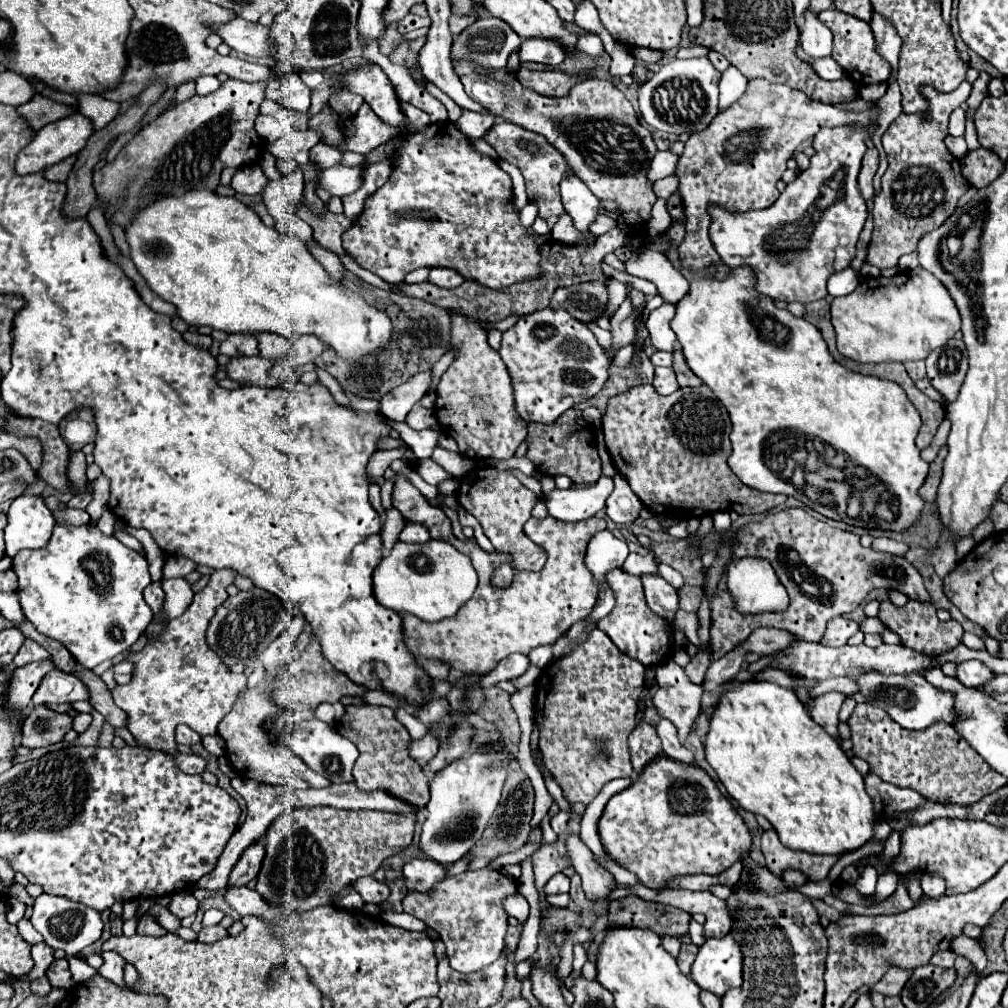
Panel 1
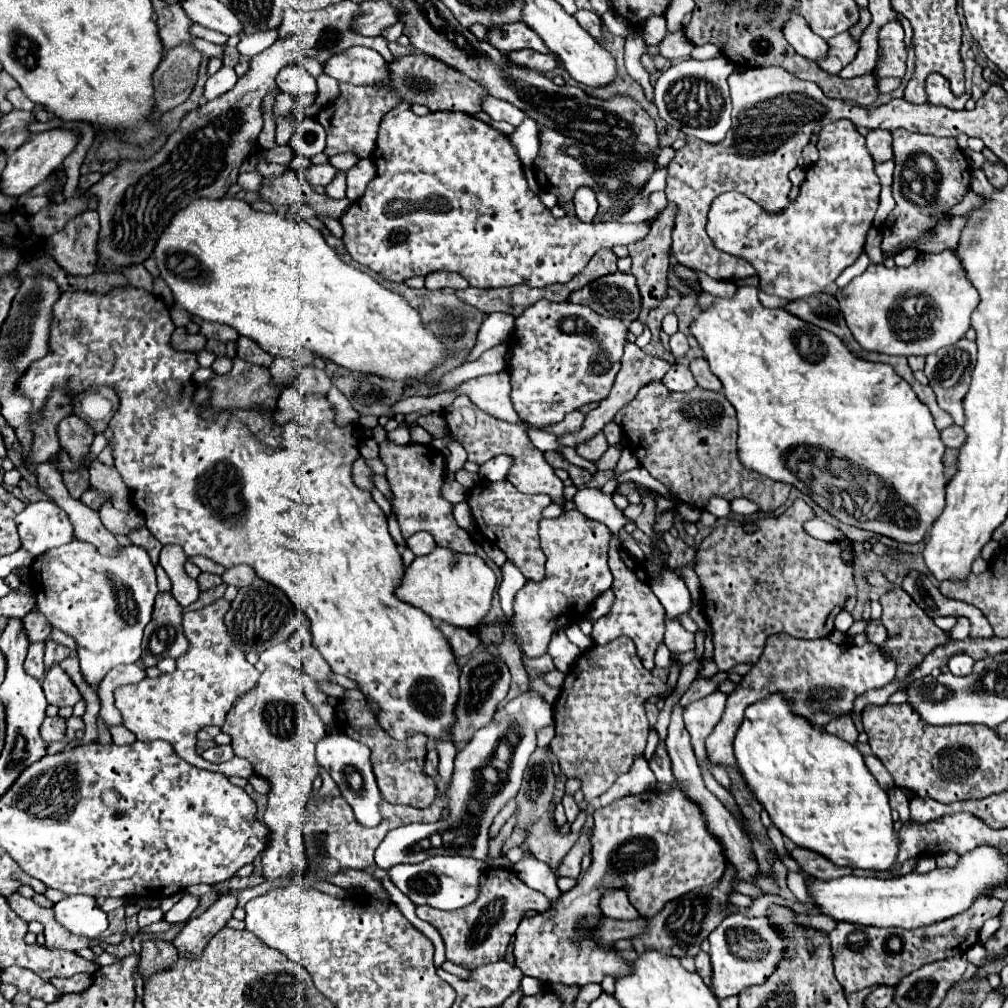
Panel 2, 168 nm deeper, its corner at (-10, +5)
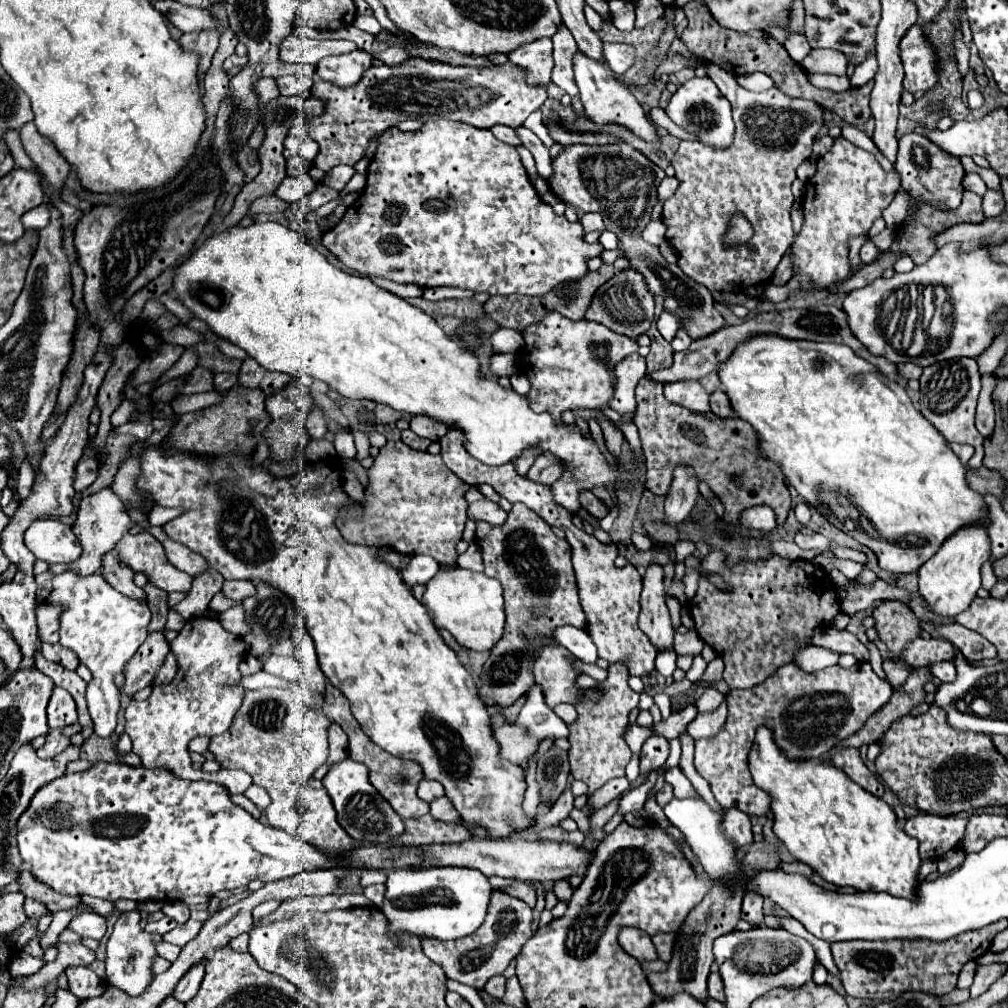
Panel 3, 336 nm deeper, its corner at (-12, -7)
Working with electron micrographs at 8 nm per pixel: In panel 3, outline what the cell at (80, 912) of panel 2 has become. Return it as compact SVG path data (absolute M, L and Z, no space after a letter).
M86 912L86 914L78 914L76 918L72 918L68 928L76 932L80 938L100 940L106 932L106 920L94 912Z

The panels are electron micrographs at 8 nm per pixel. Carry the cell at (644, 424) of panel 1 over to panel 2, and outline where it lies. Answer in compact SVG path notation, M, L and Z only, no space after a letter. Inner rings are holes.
M656 380L642 386L636 398L626 404L614 420L622 426L640 466L668 486L678 502L704 508L712 496L732 500L744 496L754 500L762 512L774 512L788 500L790 484L758 480L756 474L738 460L736 410L722 392L708 392L700 386L690 392L670 392ZM752 476L756 480L752 480Z

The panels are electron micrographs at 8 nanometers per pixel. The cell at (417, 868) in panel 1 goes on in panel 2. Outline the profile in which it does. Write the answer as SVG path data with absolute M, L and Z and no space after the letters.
M432 856L420 864L396 864L388 870L388 876L416 906L432 906L436 910L452 912L474 902L478 896L478 880L484 870L484 862L470 856Z

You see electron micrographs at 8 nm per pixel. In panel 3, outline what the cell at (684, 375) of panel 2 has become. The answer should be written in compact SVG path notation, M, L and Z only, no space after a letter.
M696 380L670 382L664 386L664 396L672 404L680 404L692 412L710 412L708 392Z

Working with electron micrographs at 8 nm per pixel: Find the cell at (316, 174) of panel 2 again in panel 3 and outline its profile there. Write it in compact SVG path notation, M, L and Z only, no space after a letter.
M307 172L296 178L286 176L282 180L282 186L278 186L276 196L286 202L300 202L308 194L312 194L316 190L316 186L318 186L318 182L314 182Z

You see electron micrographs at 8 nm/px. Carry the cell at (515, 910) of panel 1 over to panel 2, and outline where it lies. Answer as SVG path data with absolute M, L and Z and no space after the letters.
M674 784L672 794L660 794L656 790L624 796L614 800L608 808L598 808L594 812L594 828L590 836L592 844L592 864L586 872L582 872L576 880L576 886L562 894L546 912L524 918L516 930L514 940L514 958L516 966L524 972L524 976L532 976L542 982L542 986L584 986L588 982L602 982L604 976L622 978L632 972L632 966L616 954L612 946L600 946L594 940L594 930L602 920L600 900L608 890L626 890L630 904L640 912L642 918L656 916L666 902L680 898L694 888L702 888L718 880L726 870L726 858L720 850L716 838L710 838L708 830L704 830L704 820L700 818L700 810L680 794L680 788Z

